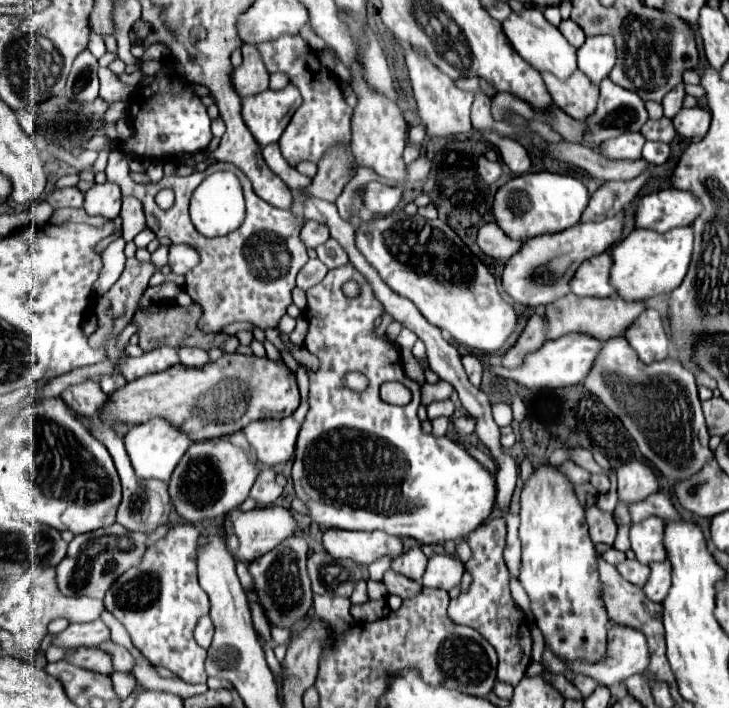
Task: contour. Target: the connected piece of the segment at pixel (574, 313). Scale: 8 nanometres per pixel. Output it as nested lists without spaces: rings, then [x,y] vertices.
[[[563,296],[561,300],[553,302],[547,306],[547,324],[549,324],[549,332],[547,338],[559,338],[567,332],[587,332],[595,338],[599,338],[601,342],[625,334],[625,330],[629,328],[629,322],[633,320],[633,316],[639,316],[645,310],[645,302],[643,300],[623,300],[621,296],[609,296],[609,298],[581,298],[581,296]]]

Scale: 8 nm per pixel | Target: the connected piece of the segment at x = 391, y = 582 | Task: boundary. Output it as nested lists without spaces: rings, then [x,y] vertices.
[[[387,570],[383,576],[383,584],[387,588],[387,594],[395,594],[399,598],[411,598],[415,594],[419,594],[421,584],[415,580],[409,580],[401,574],[395,574],[393,570]]]

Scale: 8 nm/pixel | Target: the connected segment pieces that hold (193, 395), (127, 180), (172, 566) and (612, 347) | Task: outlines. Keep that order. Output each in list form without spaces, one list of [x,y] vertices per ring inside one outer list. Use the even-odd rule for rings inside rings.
[[[233,352],[223,354],[217,362],[207,362],[203,366],[187,368],[183,364],[175,364],[163,372],[127,382],[109,396],[109,402],[103,408],[103,420],[109,424],[141,424],[163,416],[185,430],[193,442],[197,442],[231,436],[253,420],[281,420],[291,416],[297,410],[299,400],[297,378],[283,360]]]
[[[111,152],[109,164],[105,168],[107,180],[119,184],[123,196],[133,196],[143,204],[143,212],[147,218],[149,230],[155,232],[157,238],[169,238],[171,244],[189,244],[199,254],[199,264],[185,274],[185,292],[203,308],[201,328],[207,332],[221,332],[225,324],[231,322],[253,322],[261,330],[275,328],[291,304],[291,292],[295,288],[295,276],[305,266],[307,248],[299,238],[301,222],[293,218],[289,210],[279,210],[269,206],[265,200],[257,198],[247,176],[233,164],[215,162],[207,166],[205,172],[193,172],[191,176],[165,176],[157,184],[137,184],[129,176],[127,160],[121,152]],[[229,170],[239,180],[243,180],[243,194],[247,204],[245,222],[227,236],[205,238],[201,236],[189,220],[189,198],[193,190],[213,172]],[[163,188],[171,188],[175,192],[175,204],[169,210],[161,210],[155,202],[155,194]],[[247,240],[249,240],[249,264],[247,264]]]
[[[183,522],[173,526],[167,536],[159,538],[155,544],[151,544],[137,568],[127,570],[123,576],[119,576],[105,594],[105,608],[127,628],[133,646],[155,666],[163,666],[173,670],[179,678],[191,684],[207,682],[205,676],[205,656],[207,650],[203,650],[193,640],[193,628],[197,620],[205,614],[209,614],[209,596],[197,582],[197,538],[201,536],[201,530],[195,524]]]
[[[613,338],[603,344],[601,354],[595,360],[593,370],[585,378],[585,388],[591,390],[595,396],[601,398],[601,402],[623,422],[623,426],[629,430],[633,440],[637,442],[641,454],[653,462],[653,466],[673,484],[681,480],[693,478],[701,468],[713,458],[713,452],[709,450],[709,434],[705,426],[705,418],[701,412],[701,404],[697,398],[697,384],[695,376],[689,368],[683,368],[679,360],[665,358],[661,362],[643,364],[633,348],[627,344],[625,338]]]

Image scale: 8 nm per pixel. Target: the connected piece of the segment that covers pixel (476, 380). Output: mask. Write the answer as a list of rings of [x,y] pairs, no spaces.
[[[469,354],[463,356],[461,362],[463,362],[463,366],[465,366],[465,372],[467,372],[469,382],[479,388],[479,386],[481,386],[481,376],[483,376],[483,366],[481,366],[481,362],[479,362],[475,356],[469,356]]]

